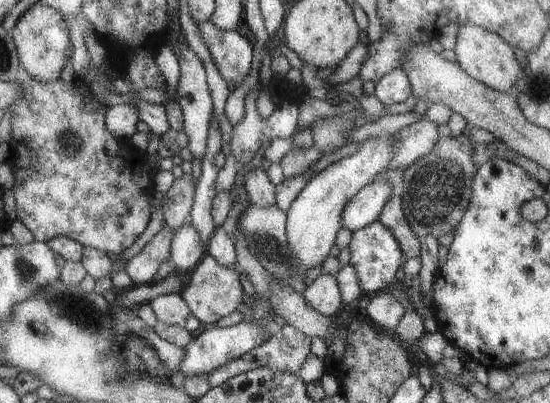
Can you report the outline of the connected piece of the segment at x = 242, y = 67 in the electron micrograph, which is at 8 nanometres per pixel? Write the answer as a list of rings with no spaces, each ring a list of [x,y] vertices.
[[[210,21],[198,23],[197,26],[222,77],[232,85],[232,89],[242,85],[250,73],[252,45],[235,29],[218,29]]]

